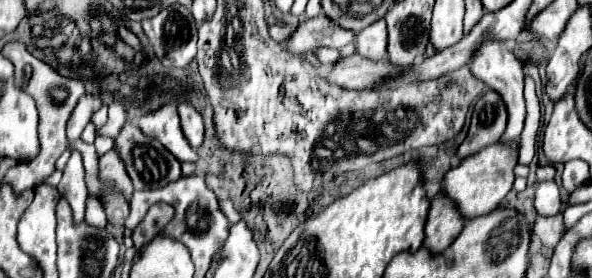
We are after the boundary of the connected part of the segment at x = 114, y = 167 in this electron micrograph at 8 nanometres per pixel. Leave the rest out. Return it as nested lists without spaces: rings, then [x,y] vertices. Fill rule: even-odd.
[[[111,148],[107,154],[103,154],[99,158],[99,174],[101,178],[109,178],[115,180],[115,186],[125,194],[131,196],[133,194],[133,186],[131,186],[131,178],[125,170],[125,164],[117,152],[117,148]]]

